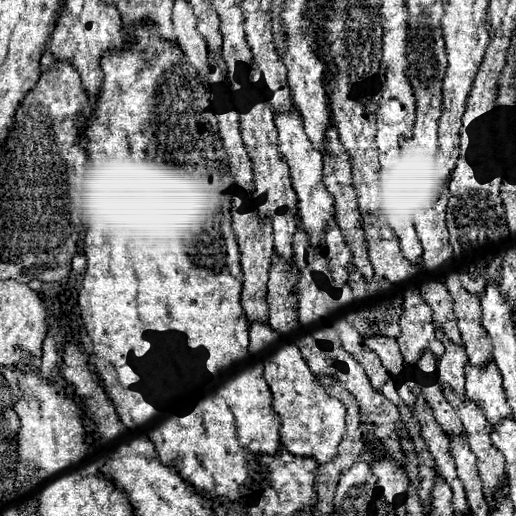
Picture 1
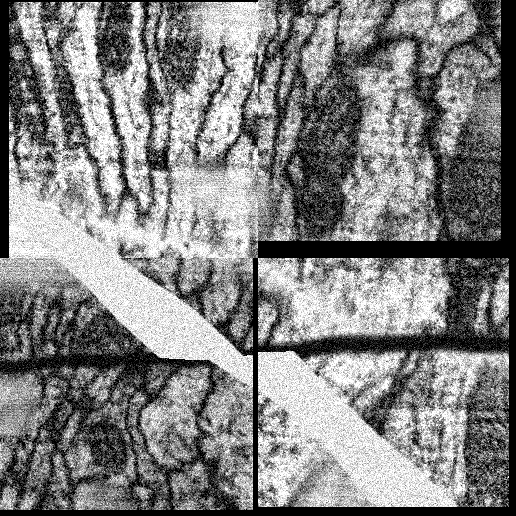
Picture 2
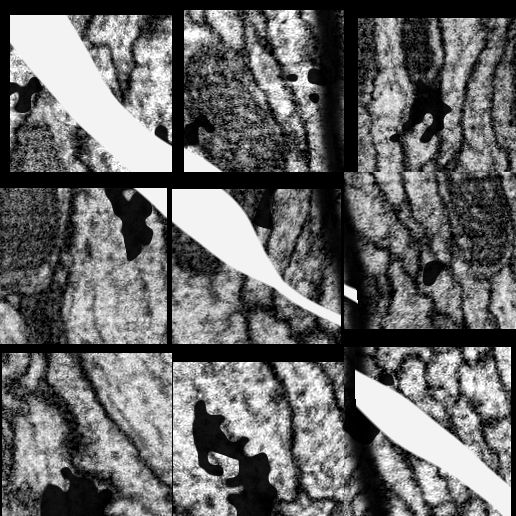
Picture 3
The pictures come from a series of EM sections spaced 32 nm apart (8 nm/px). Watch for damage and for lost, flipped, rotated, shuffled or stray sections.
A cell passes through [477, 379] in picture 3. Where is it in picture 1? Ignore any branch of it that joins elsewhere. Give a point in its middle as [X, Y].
[484, 386]

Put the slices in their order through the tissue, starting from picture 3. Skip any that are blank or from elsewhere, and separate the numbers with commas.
3, 1, 2

